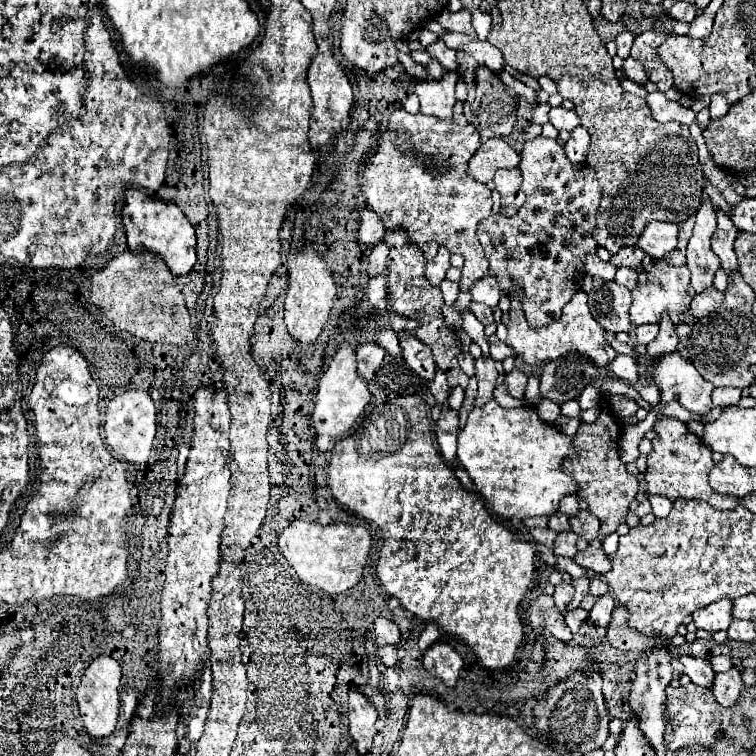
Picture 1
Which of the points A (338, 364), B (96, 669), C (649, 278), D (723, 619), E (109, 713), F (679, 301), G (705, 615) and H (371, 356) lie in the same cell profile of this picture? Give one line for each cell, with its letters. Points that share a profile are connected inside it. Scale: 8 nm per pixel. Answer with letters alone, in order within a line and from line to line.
A
B E
C F
D G
H

